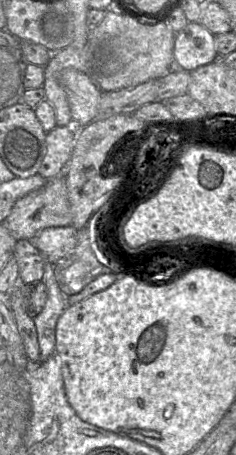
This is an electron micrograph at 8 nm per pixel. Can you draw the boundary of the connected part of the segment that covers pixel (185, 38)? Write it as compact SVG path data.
M188 22L175 34L173 53L175 66L188 72L212 63L218 59L215 35L200 22Z

